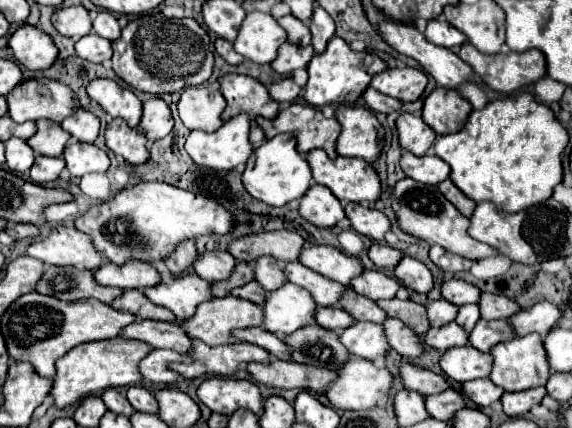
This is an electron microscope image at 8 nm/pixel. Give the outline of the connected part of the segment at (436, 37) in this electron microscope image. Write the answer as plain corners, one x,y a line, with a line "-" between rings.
442,16
428,22
424,36
426,36
432,44
444,46
444,48
450,48
450,50
458,50
458,48
468,40
460,30
456,30
452,24
448,24

